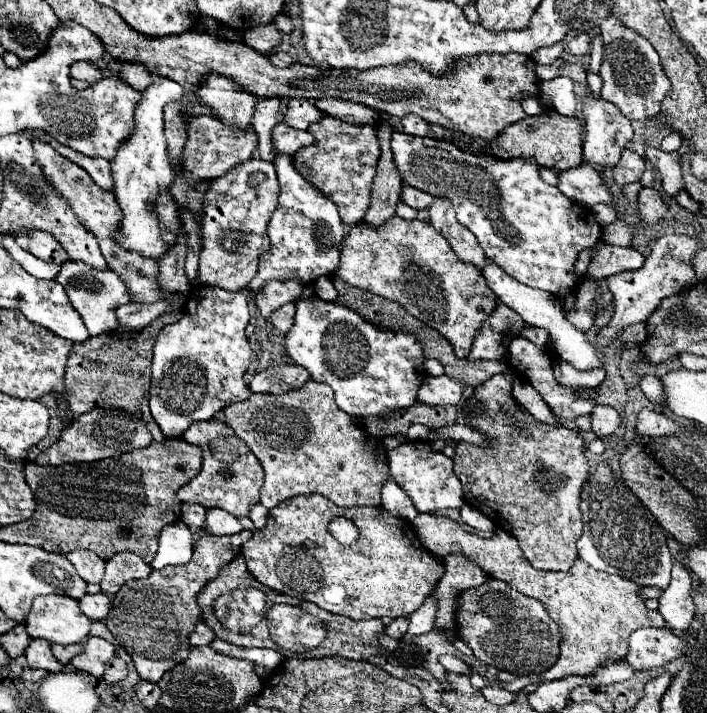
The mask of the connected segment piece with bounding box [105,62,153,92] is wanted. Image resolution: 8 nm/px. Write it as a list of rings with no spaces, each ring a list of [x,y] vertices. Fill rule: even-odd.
[[[111,62],[105,66],[107,70],[111,70],[111,74],[127,80],[135,90],[143,92],[147,86],[151,86],[151,74],[145,70],[145,66],[141,64],[131,64],[131,62]]]

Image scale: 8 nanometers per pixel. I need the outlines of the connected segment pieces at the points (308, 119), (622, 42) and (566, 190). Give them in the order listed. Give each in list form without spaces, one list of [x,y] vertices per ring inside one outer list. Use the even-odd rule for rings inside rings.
[[[291,98],[287,100],[289,108],[285,112],[285,122],[297,130],[307,130],[311,124],[319,122],[325,114],[309,100],[299,100],[299,98]]]
[[[615,16],[603,18],[599,22],[599,30],[603,36],[603,64],[599,72],[603,78],[601,98],[615,104],[629,120],[639,124],[653,122],[659,118],[661,102],[671,90],[671,82],[659,64],[659,54],[639,32],[627,28]]]
[[[587,164],[559,172],[557,178],[559,178],[557,180],[559,190],[581,206],[591,208],[597,202],[607,202],[607,204],[615,206],[615,202],[607,190],[605,182],[601,180],[599,172]]]

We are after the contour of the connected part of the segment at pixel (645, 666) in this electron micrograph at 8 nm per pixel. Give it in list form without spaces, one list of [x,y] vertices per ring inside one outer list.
[[[639,628],[631,634],[629,638],[629,654],[625,656],[625,660],[635,668],[635,670],[653,670],[653,668],[661,668],[667,662],[675,660],[677,656],[687,654],[689,644],[685,640],[681,640],[673,630],[669,628]]]

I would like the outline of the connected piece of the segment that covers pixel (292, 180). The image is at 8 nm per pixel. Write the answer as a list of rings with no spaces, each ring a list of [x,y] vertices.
[[[277,154],[273,160],[281,186],[279,204],[267,224],[267,236],[271,246],[259,260],[259,272],[251,280],[249,290],[257,294],[271,280],[297,280],[301,284],[313,284],[319,276],[331,276],[337,270],[339,250],[345,238],[345,226],[341,222],[337,206],[309,180],[305,180],[293,166],[291,156]]]

